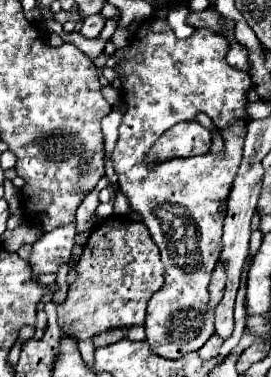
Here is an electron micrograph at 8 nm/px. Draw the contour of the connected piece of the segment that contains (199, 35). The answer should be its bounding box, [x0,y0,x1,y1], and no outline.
[112,18,252,360]

